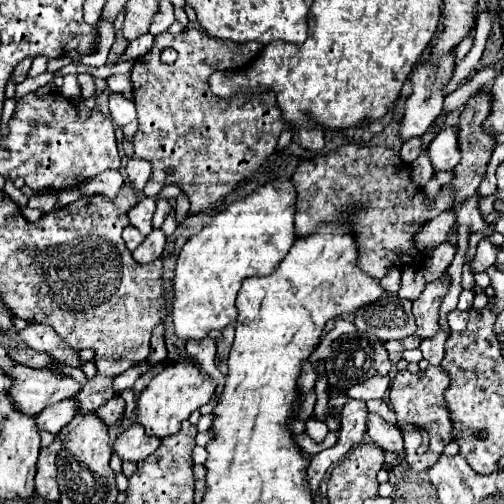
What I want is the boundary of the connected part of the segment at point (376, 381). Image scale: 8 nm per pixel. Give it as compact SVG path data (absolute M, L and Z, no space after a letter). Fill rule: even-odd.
M374 376L362 384L356 384L352 388L348 388L346 396L348 398L356 398L356 400L370 400L370 398L382 398L384 392L390 386L390 378L388 376Z

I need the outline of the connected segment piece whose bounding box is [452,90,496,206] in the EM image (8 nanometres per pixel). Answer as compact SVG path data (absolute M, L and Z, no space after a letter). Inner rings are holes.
M478 90L464 106L464 112L460 116L460 124L458 124L458 136L460 136L460 152L462 152L462 160L460 164L454 168L456 178L452 180L454 192L456 192L456 206L460 206L464 202L464 198L472 196L474 192L478 192L478 186L486 174L486 166L488 160L492 156L492 150L496 146L496 140L490 132L484 130L484 120L488 118L488 114L492 112L492 96L490 92Z

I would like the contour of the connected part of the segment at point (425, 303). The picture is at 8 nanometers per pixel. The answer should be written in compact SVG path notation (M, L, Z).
M444 274L438 280L428 282L424 292L420 294L420 298L414 300L412 314L416 318L416 324L418 324L416 334L420 338L432 338L438 332L438 328L440 328L438 326L438 308L440 308L444 294L448 292L448 286L450 286L450 278L448 278L448 274Z

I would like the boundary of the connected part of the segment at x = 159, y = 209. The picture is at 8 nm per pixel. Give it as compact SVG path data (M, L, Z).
M160 198L158 202L156 202L158 206L156 206L156 214L154 214L154 218L152 218L152 226L154 228L160 228L162 226L162 222L166 220L166 216L168 216L168 212L170 212L170 202L166 200L166 198Z

